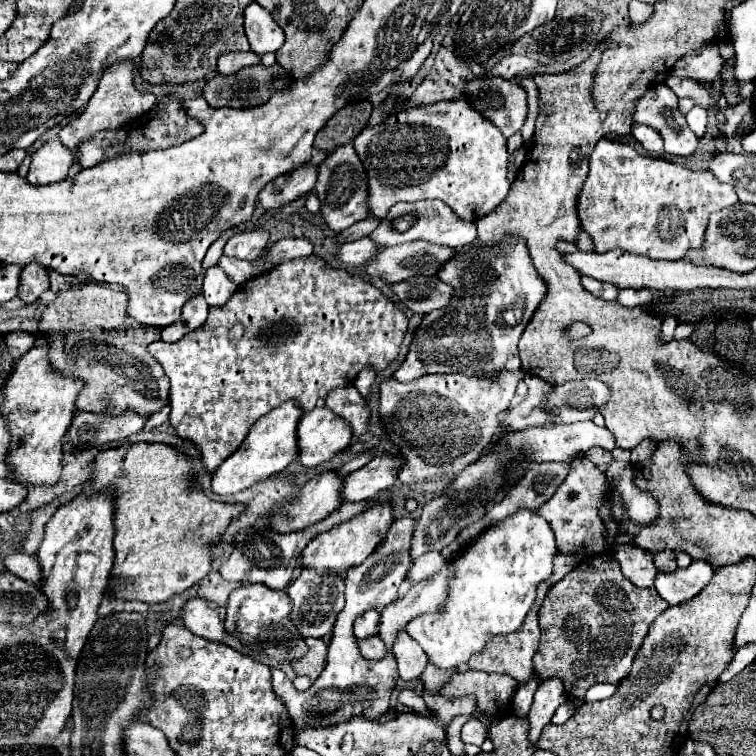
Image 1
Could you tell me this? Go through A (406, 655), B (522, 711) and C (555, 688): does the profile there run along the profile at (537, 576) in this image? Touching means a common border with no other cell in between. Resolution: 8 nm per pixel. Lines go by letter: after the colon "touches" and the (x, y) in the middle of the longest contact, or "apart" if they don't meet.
A: touches (418, 644)
B: apart
C: apart

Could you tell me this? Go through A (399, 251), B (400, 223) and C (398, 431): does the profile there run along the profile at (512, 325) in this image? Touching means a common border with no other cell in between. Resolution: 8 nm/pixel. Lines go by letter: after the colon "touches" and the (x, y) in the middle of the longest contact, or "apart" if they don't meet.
A: touches (448, 261)
B: touches (468, 243)
C: touches (457, 372)

